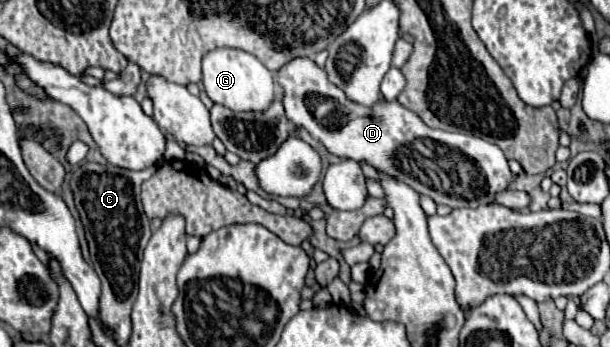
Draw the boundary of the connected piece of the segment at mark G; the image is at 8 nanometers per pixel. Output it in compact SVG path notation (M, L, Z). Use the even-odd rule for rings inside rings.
M215 48L203 56L203 86L215 104L227 106L235 112L265 110L275 92L273 74L253 54L237 48Z

